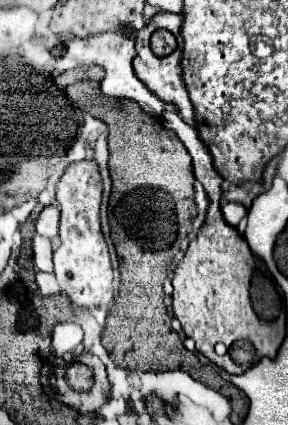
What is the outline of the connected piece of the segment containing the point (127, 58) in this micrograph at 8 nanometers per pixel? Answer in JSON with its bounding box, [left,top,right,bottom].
[65,31,165,115]

